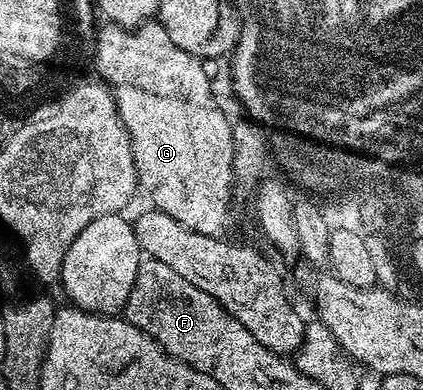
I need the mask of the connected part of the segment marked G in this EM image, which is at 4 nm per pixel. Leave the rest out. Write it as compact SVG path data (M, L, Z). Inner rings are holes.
M103 23L98 26L96 35L98 46L98 58L94 61L94 72L98 74L104 85L110 89L115 97L115 106L119 112L123 126L127 128L127 134L131 136L131 146L133 147L133 159L137 167L139 184L142 192L151 196L150 204L156 210L164 212L165 215L172 216L177 223L201 235L222 238L225 231L231 225L231 185L236 184L236 177L232 173L232 161L234 159L234 135L232 133L232 122L227 122L227 117L223 114L223 109L219 106L219 101L215 98L215 93L211 90L211 81L207 78L208 67L202 60L183 51L169 39L165 27L158 23L144 23L134 29L126 29L120 25Z

